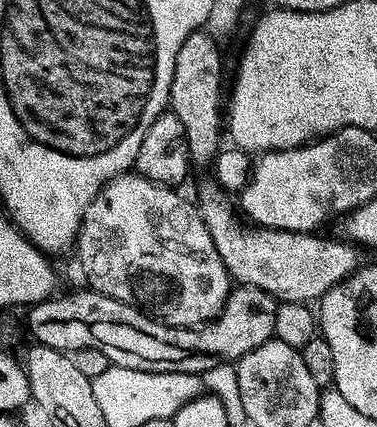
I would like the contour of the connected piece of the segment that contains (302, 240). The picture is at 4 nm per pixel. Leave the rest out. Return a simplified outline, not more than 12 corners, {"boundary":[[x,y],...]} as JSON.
{"boundary":[[200,213],[235,283],[314,304],[359,269],[349,241]]}

